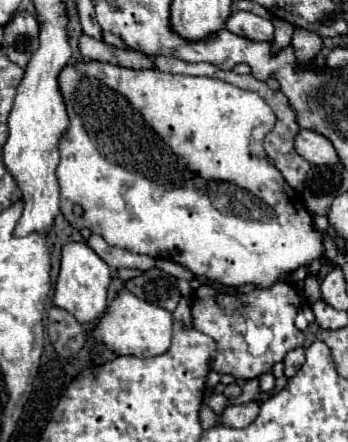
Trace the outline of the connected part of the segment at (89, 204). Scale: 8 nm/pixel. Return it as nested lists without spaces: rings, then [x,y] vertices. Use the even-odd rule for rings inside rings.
[[[84,61],[78,65],[64,67],[60,73],[60,89],[62,89],[64,103],[66,103],[68,117],[70,117],[70,131],[66,131],[66,137],[60,141],[60,165],[56,169],[56,175],[60,181],[60,207],[72,227],[76,227],[76,229],[88,227],[92,233],[102,235],[106,239],[106,243],[110,243],[110,245],[116,245],[116,247],[122,247],[122,249],[128,249],[134,253],[144,253],[144,255],[150,255],[156,259],[168,259],[168,261],[180,263],[186,269],[190,269],[198,279],[210,279],[210,281],[222,283],[232,290],[240,285],[254,285],[256,289],[270,287],[270,283],[278,283],[278,281],[286,279],[298,267],[310,265],[312,261],[320,261],[320,263],[328,261],[326,247],[324,247],[328,233],[316,229],[312,215],[306,211],[306,207],[300,201],[300,195],[286,183],[286,179],[282,179],[282,173],[266,159],[262,139],[270,131],[270,127],[274,127],[274,111],[256,91],[246,91],[236,85],[230,85],[230,83],[224,83],[218,79],[210,79],[210,77],[184,77],[184,75],[162,73],[158,69],[136,71],[136,69],[126,69],[126,67],[118,67],[112,63],[100,63],[100,61]],[[162,185],[166,185],[166,191],[156,201],[154,189],[158,189]],[[74,205],[82,205],[82,209],[84,209],[82,215],[74,215],[74,211],[72,211]]]

